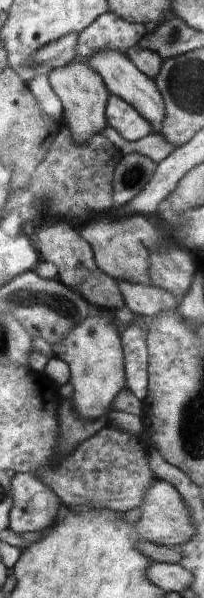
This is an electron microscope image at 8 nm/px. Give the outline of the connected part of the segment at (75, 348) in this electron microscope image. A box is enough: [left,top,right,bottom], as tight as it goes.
[53,313,125,419]

